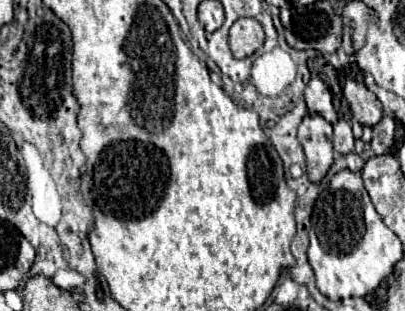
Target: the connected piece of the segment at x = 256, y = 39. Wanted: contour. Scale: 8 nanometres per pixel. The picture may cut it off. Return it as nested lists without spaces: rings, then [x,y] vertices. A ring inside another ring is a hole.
[[[239,19],[229,31],[229,45],[235,59],[245,59],[253,55],[259,47],[263,47],[263,41],[263,27],[255,19]]]

